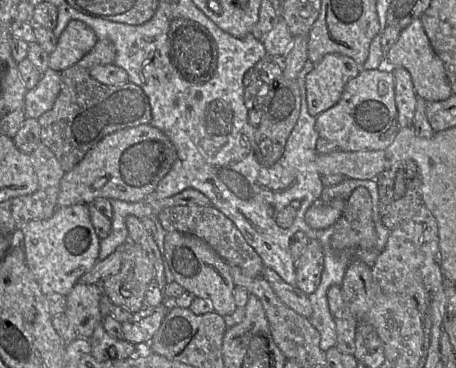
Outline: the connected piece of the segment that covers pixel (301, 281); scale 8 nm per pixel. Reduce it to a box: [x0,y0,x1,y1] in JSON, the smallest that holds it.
[296,239,323,295]

